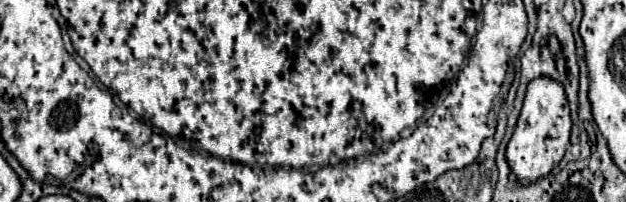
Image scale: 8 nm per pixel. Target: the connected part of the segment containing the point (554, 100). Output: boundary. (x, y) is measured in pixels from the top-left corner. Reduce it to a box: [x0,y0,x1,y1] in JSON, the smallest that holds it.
[507,77,571,181]

